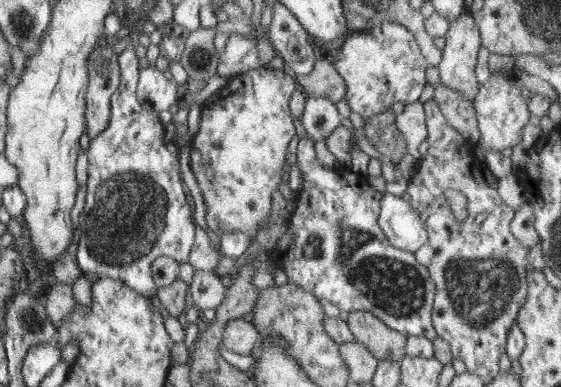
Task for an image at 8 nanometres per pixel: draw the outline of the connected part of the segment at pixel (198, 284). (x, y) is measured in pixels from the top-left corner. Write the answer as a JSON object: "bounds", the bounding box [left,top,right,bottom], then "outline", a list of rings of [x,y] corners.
{"bounds":[189,270,226,311],"outline":[[[198,270],[189,283],[189,301],[195,303],[196,311],[217,309],[226,297],[226,290],[214,272]]]}

